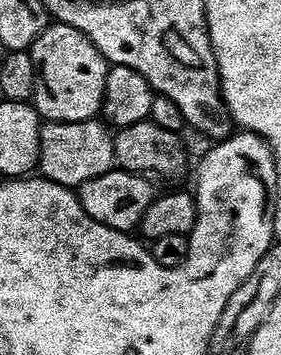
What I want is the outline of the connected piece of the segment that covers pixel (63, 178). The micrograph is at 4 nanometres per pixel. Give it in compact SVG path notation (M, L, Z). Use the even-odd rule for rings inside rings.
M97 119L81 120L80 122L51 120L43 123L40 130L40 154L38 155L37 171L45 179L74 190L79 184L88 182L88 178L96 178L100 174L110 171L111 168L115 167L115 164L114 137L111 129L105 123L99 122Z

